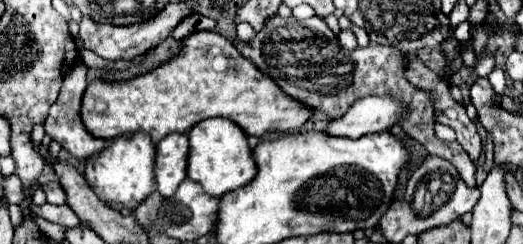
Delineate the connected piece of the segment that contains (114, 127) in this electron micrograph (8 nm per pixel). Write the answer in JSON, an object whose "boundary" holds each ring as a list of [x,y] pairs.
{"boundary":[[[204,30],[184,38],[178,54],[146,74],[126,82],[94,78],[80,106],[82,124],[94,138],[110,140],[124,132],[146,132],[154,144],[168,134],[188,132],[194,124],[212,116],[228,118],[248,136],[262,138],[264,134],[298,130],[310,114],[310,108],[280,94],[276,82],[242,58],[230,40]]]}

